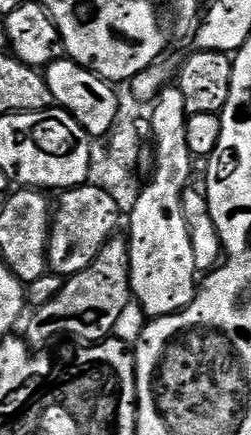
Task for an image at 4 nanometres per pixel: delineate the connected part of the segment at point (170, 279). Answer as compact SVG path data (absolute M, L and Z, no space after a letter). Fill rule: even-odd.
M168 86L162 89L159 93L159 97L154 101L150 111L150 133L157 146L154 144L154 170L148 179L149 184L143 186L140 189L137 204L128 217L127 222L129 222L129 232L128 245L130 248L130 282L131 282L131 293L132 297L138 302L139 306L142 307L144 312L146 312L149 318L159 318L162 315L175 314L179 310L183 310L189 305L189 303L194 300L199 287L199 271L195 266L195 257L193 255L193 244L191 244L190 230L188 228L188 223L186 221L186 216L184 214L182 206L182 194L185 189L189 186L190 176L191 176L191 162L193 163L193 155L189 152L188 141L186 139L185 128L187 127L188 114L185 108L185 98L181 95L181 92L177 86Z

